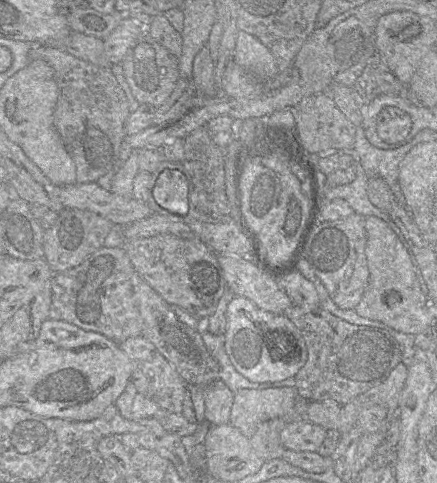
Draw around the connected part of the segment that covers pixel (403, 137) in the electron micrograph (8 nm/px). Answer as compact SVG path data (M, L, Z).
M386 107L377 117L377 134L390 147L397 148L408 143L412 125L409 114L396 107Z

